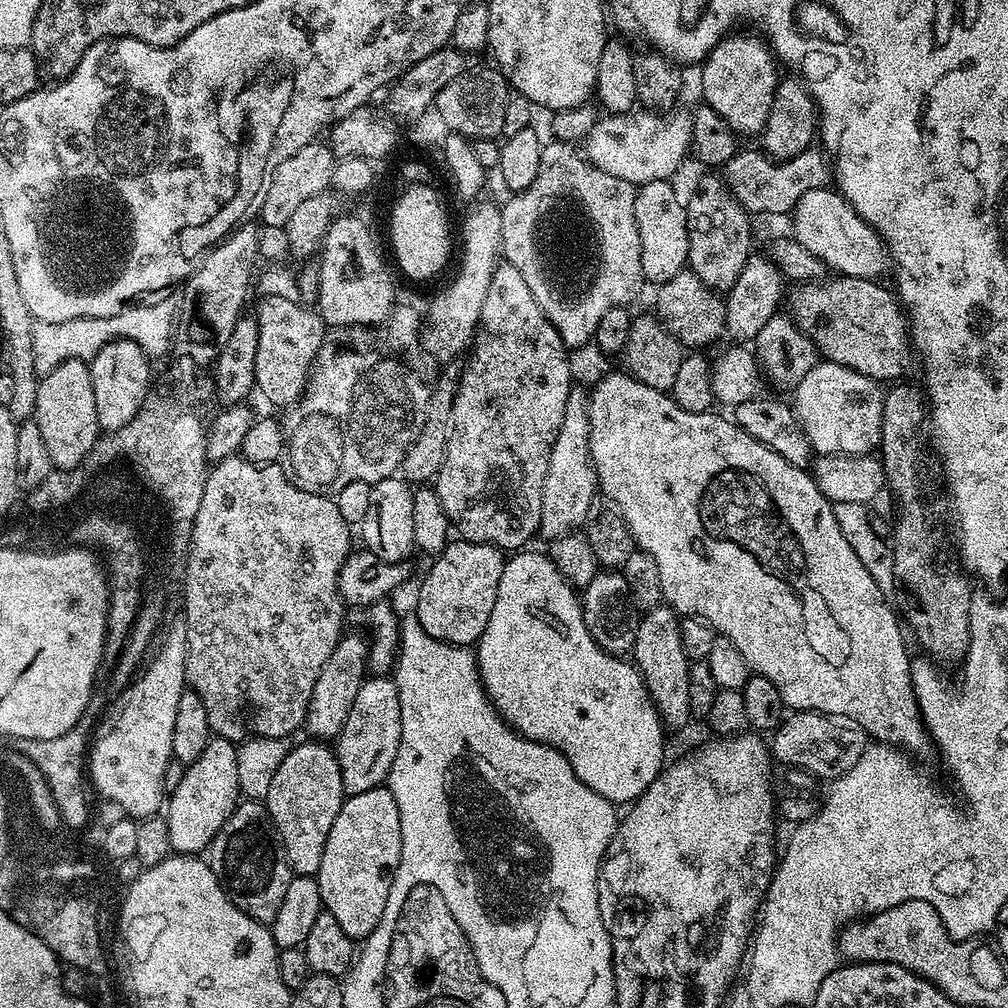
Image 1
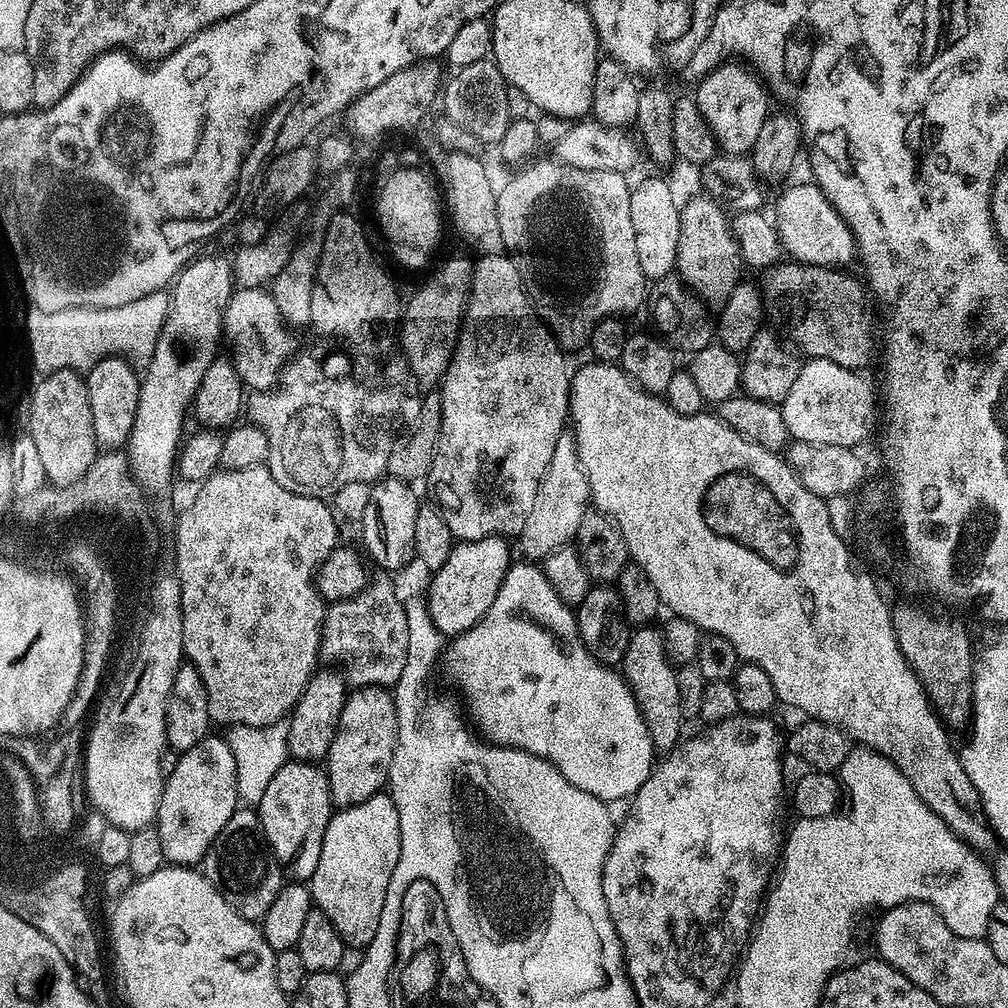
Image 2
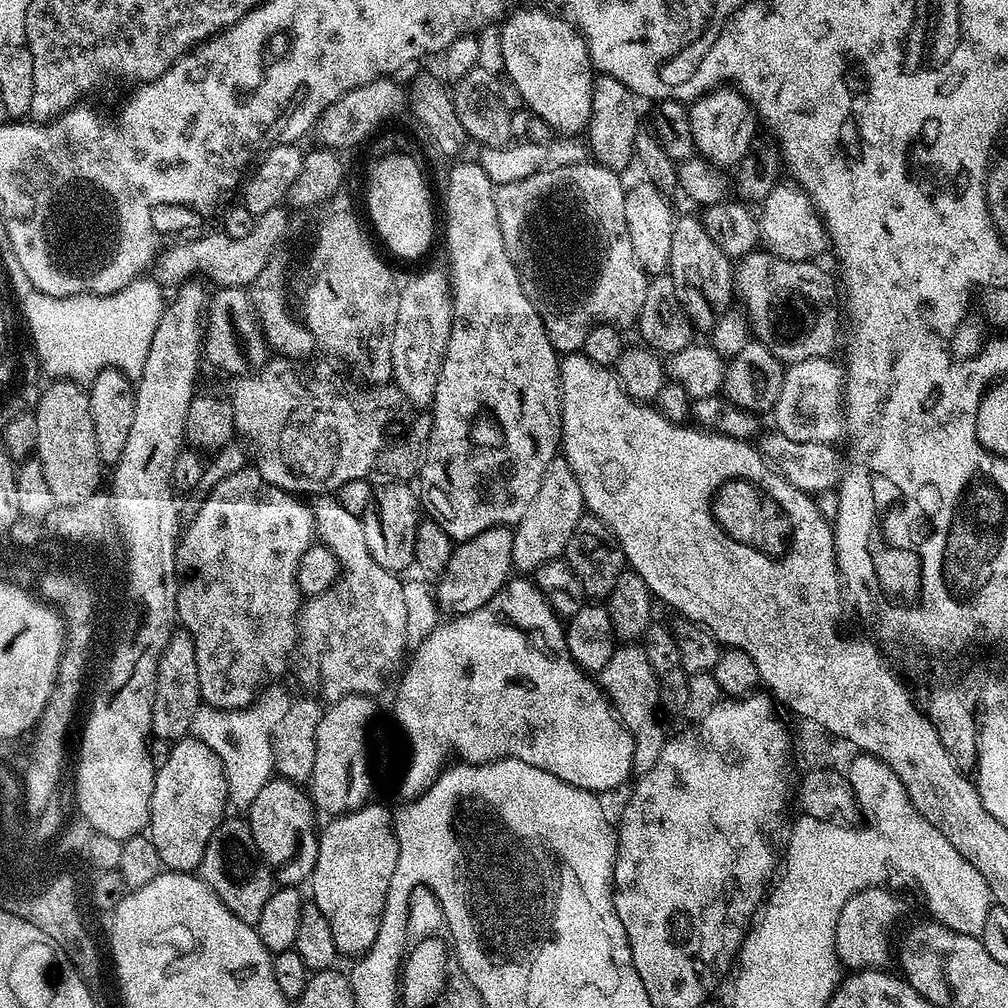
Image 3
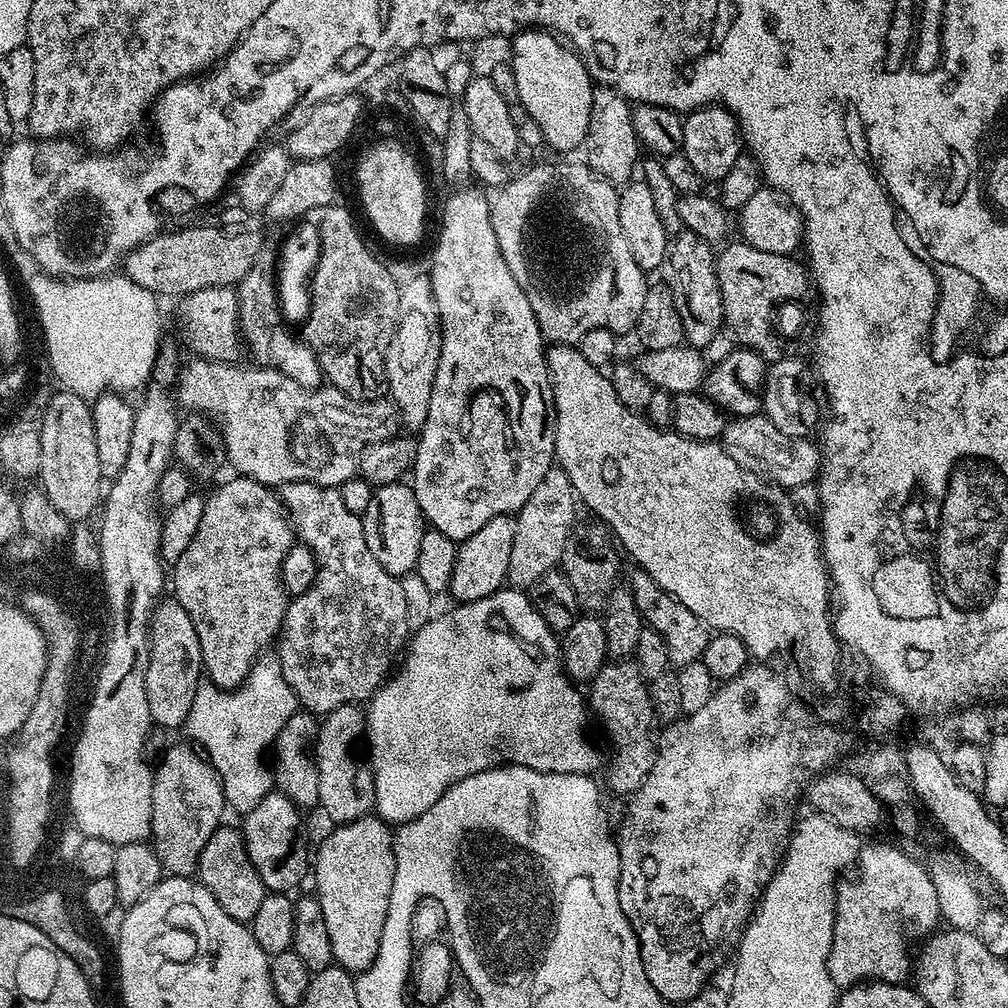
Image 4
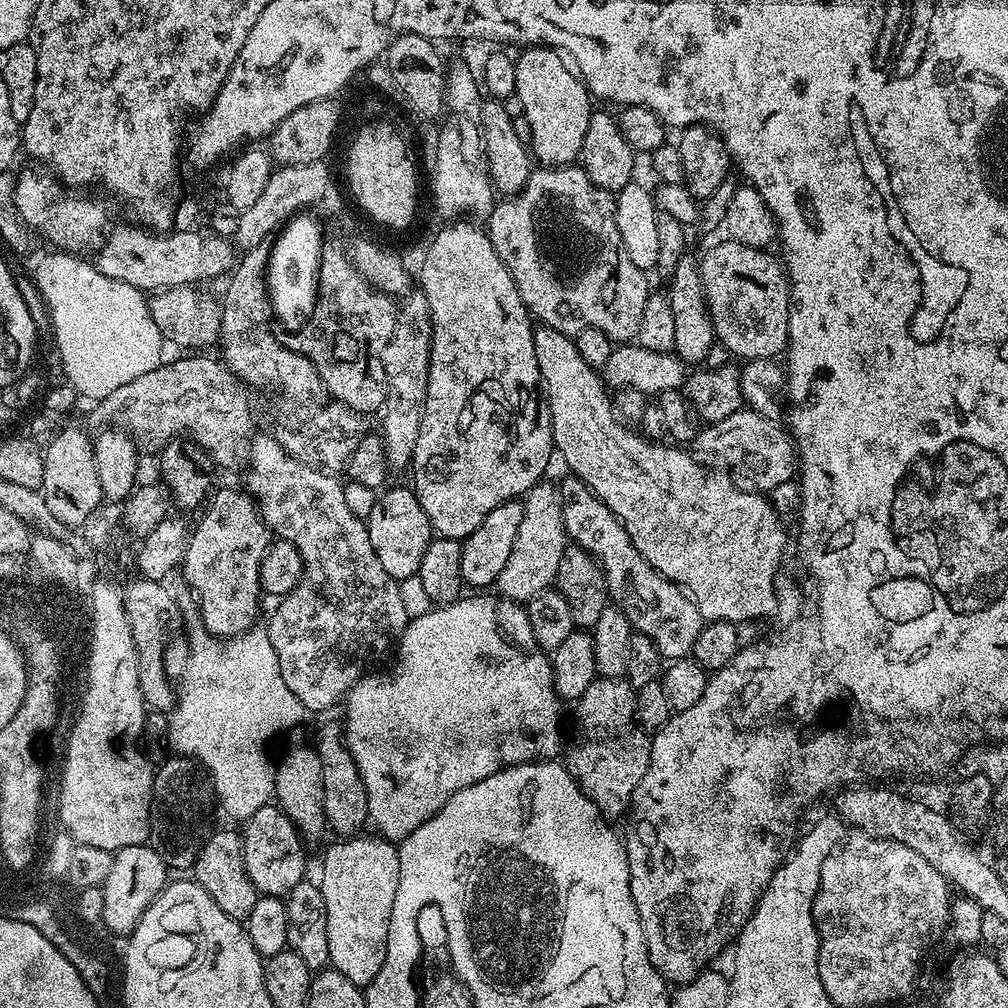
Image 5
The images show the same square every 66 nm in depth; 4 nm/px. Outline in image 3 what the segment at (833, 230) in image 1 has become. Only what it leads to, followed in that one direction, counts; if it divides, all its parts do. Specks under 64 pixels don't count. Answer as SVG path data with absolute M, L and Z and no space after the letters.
M789 184L777 185L761 201L761 210L758 210L758 226L763 247L776 257L786 258L787 261L804 261L816 258L816 255L827 251L830 241L821 219L812 200L803 192L803 189Z

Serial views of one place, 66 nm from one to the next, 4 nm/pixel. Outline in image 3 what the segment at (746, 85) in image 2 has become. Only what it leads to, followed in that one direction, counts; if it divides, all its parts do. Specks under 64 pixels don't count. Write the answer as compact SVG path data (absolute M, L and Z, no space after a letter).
M732 86L713 88L689 105L691 133L697 153L716 167L730 168L747 157L755 141L758 117L747 99Z

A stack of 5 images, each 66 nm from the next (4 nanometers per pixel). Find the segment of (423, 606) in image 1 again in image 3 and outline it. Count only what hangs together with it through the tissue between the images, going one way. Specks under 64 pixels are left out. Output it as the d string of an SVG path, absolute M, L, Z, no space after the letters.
M497 526L478 534L469 540L461 540L450 554L446 570L435 581L434 599L441 609L448 614L465 616L490 602L494 594L508 583L513 575L512 551L514 550L513 529Z

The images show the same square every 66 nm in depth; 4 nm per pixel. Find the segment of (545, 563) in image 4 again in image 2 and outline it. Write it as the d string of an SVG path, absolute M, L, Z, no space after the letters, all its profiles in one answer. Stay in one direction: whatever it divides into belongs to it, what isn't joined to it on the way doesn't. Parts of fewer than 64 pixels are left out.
M565 430L558 438L558 446L554 446L554 458L550 458L550 466L546 466L546 474L538 486L534 510L530 510L530 518L526 518L518 537L520 548L528 555L525 557L529 561L542 562L554 550L575 541L578 526L582 526L582 514L590 510L591 494L582 462L578 458L576 437Z

